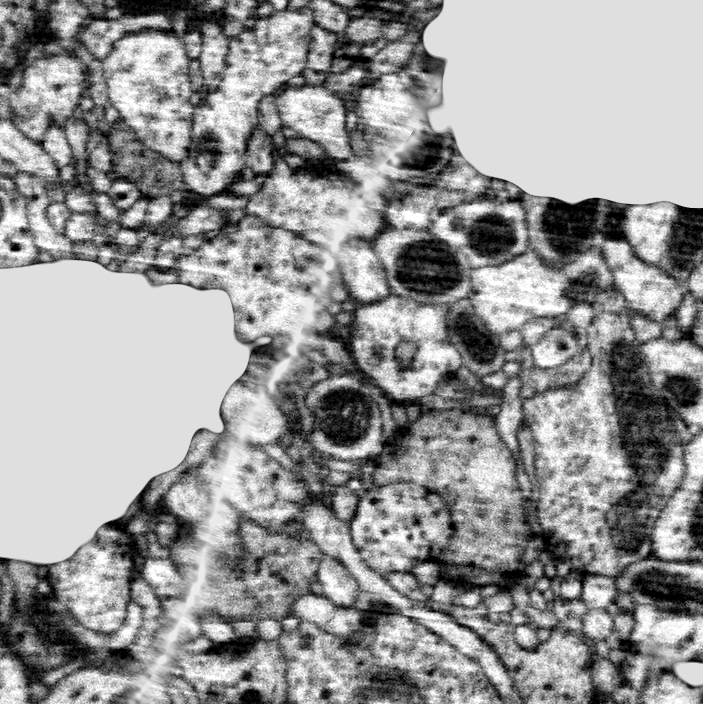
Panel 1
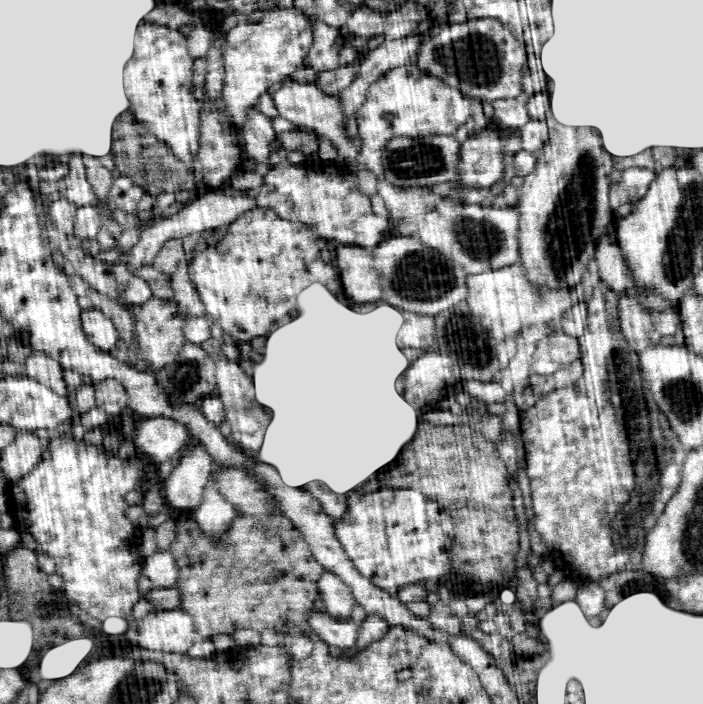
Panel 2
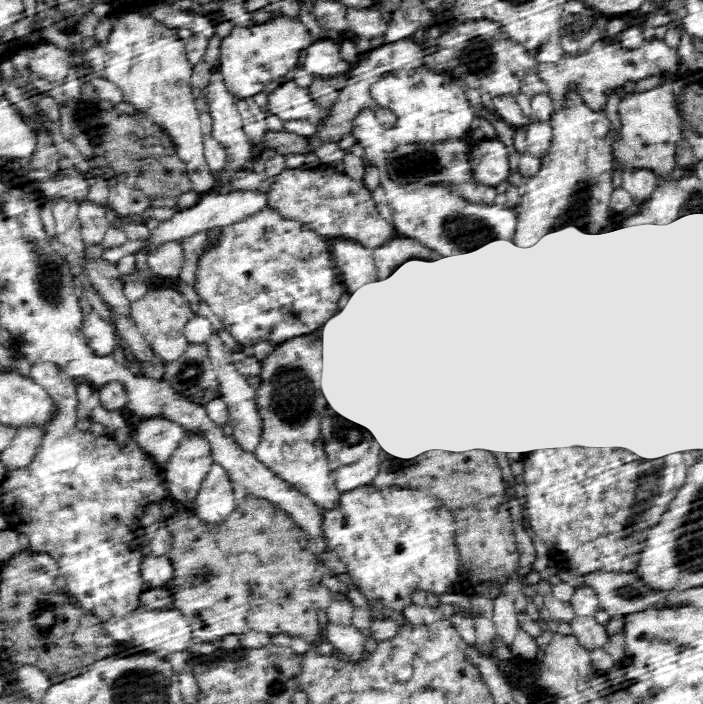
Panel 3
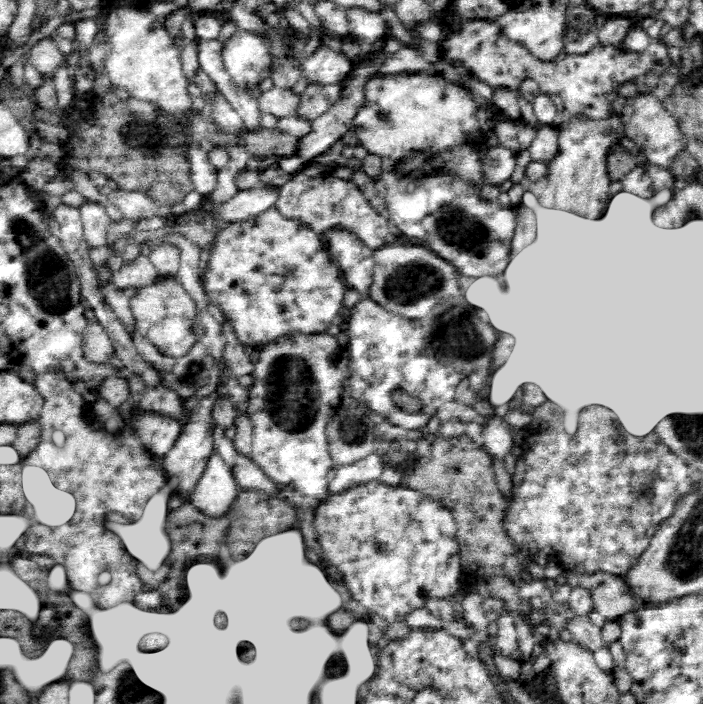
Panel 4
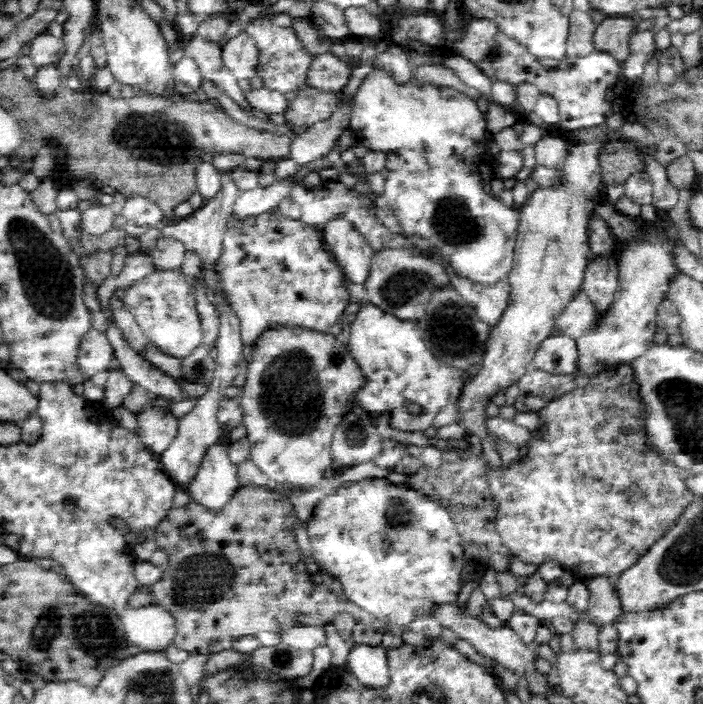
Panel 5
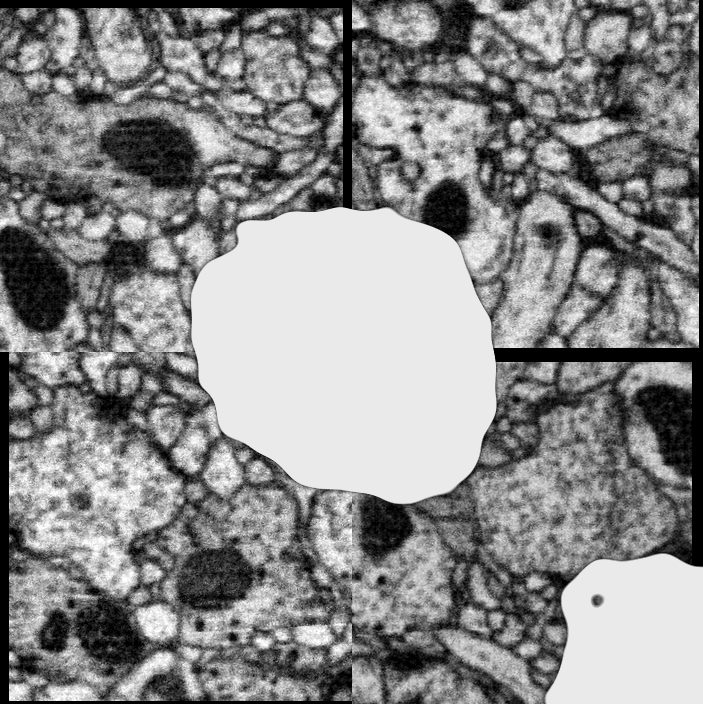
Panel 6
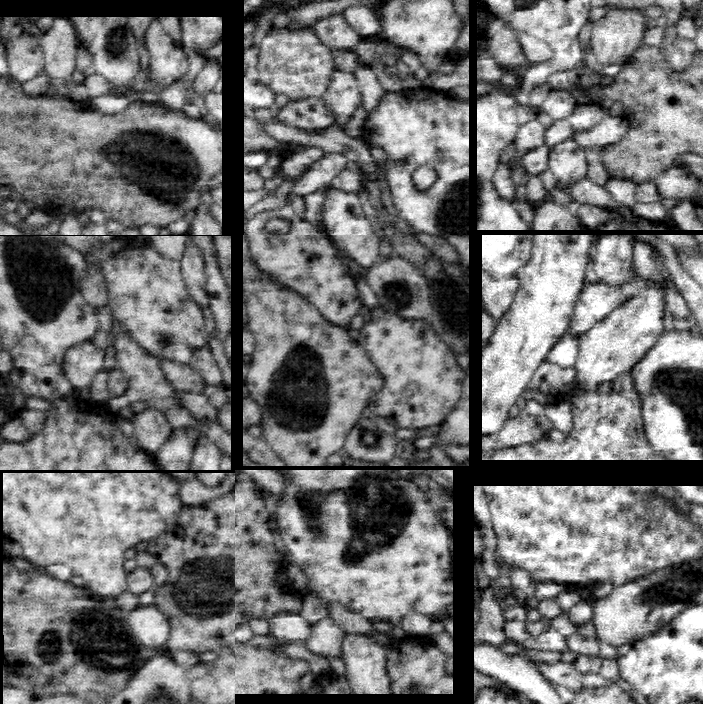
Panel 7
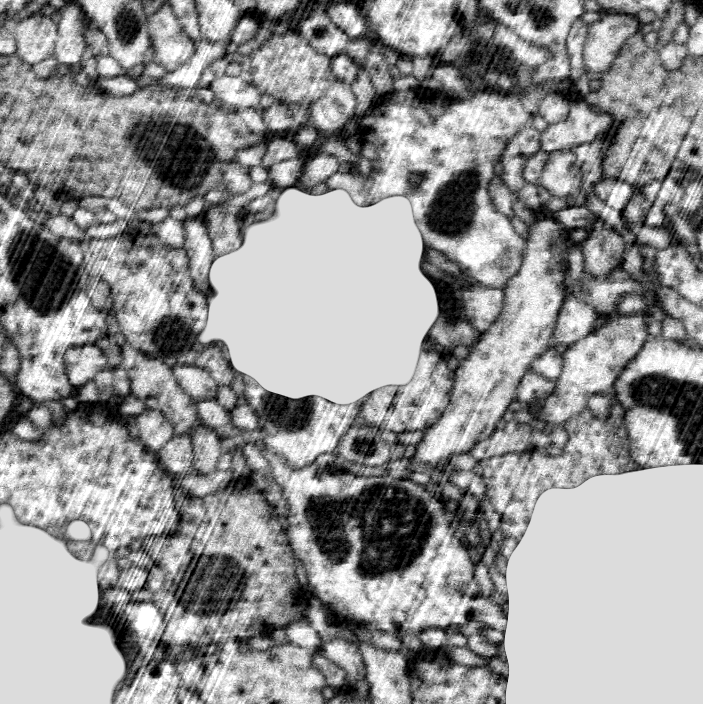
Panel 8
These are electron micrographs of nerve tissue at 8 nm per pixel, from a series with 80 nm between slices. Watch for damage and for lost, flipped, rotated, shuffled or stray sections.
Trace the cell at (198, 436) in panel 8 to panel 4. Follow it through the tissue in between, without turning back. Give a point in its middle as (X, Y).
(217, 490)

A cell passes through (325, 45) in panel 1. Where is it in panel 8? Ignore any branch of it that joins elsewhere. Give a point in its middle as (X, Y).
(332, 111)

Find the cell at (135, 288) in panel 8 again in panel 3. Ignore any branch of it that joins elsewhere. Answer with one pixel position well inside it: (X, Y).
(161, 317)

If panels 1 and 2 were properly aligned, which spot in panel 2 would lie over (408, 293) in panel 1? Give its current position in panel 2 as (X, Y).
(405, 300)

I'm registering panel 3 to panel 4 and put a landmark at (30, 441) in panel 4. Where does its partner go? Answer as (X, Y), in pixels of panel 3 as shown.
(30, 441)

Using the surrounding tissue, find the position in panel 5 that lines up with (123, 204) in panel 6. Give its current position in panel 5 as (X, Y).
(132, 196)

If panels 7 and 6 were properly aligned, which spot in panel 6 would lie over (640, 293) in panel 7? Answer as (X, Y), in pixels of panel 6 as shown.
(622, 298)

